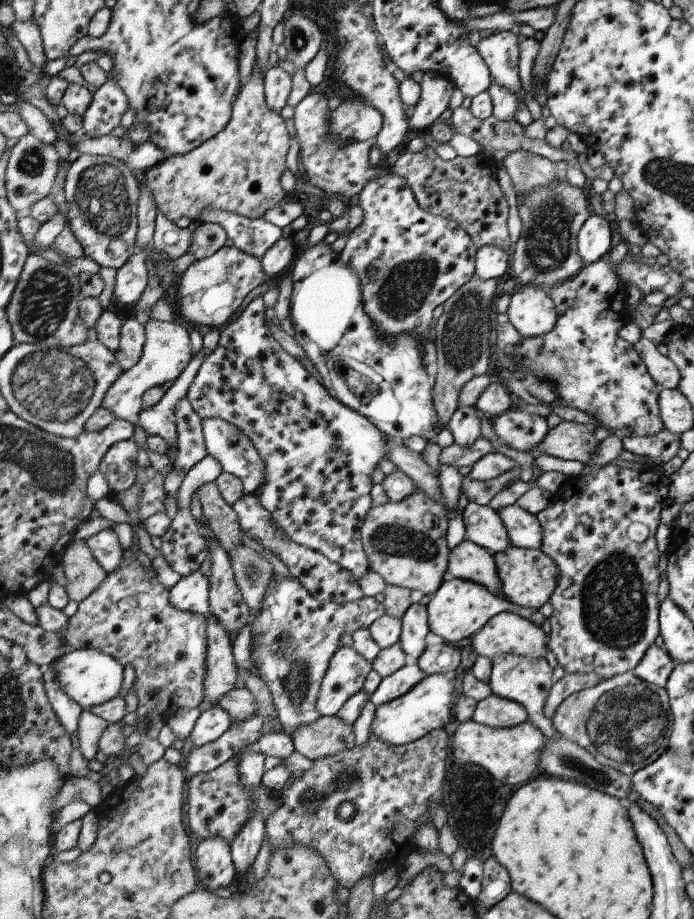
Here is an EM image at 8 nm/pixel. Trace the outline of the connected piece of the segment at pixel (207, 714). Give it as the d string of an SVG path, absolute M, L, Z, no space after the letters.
M220 705L202 710L191 732L193 746L199 747L220 738L230 728L233 721Z

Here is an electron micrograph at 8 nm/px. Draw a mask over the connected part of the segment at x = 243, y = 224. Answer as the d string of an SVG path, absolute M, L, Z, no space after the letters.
M206 208L199 217L200 222L218 223L224 227L234 246L246 254L261 259L266 251L287 231L266 219L252 219L230 211Z

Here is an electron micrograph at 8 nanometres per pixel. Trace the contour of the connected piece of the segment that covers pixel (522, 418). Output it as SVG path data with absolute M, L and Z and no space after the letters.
M510 408L492 420L499 440L518 452L532 452L548 434L547 417Z

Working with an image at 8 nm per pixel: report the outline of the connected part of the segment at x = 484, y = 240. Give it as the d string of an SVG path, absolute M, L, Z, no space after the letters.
M426 147L422 152L410 152L403 148L393 158L390 172L401 176L413 190L418 204L433 215L442 215L455 220L469 234L472 242L479 249L483 246L497 246L505 251L513 248L508 235L508 202L500 189L497 179L498 168L495 157L489 156L483 150L469 157L457 156L452 160L443 160L432 147Z

